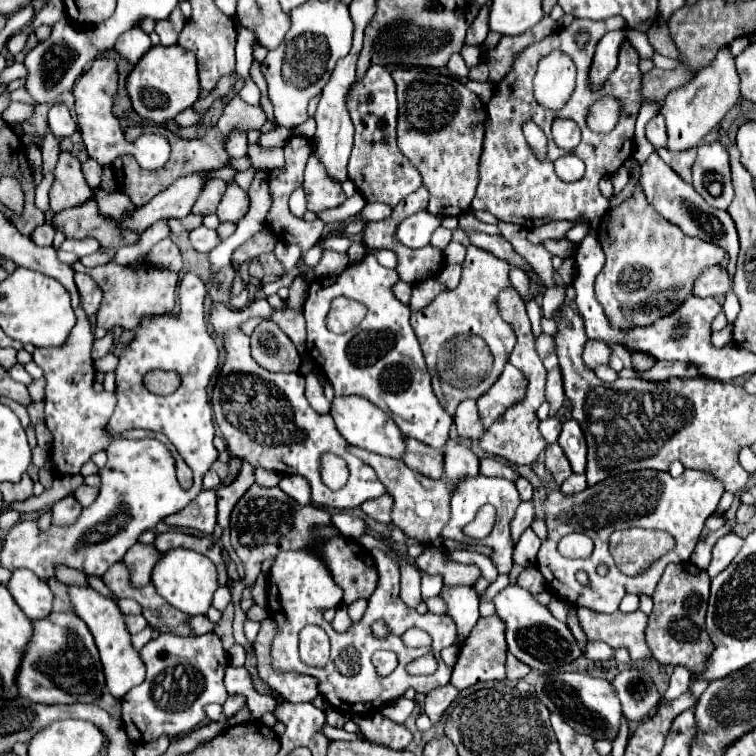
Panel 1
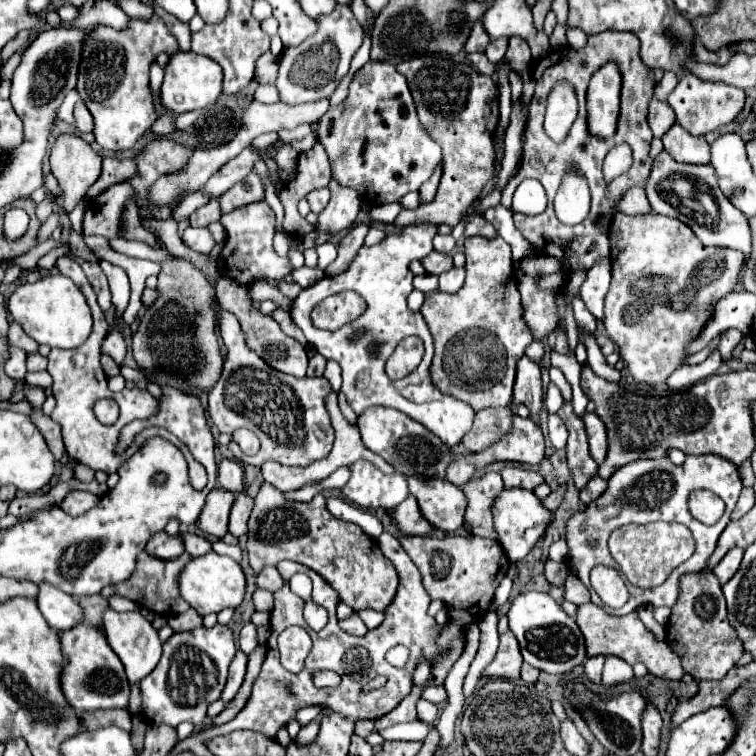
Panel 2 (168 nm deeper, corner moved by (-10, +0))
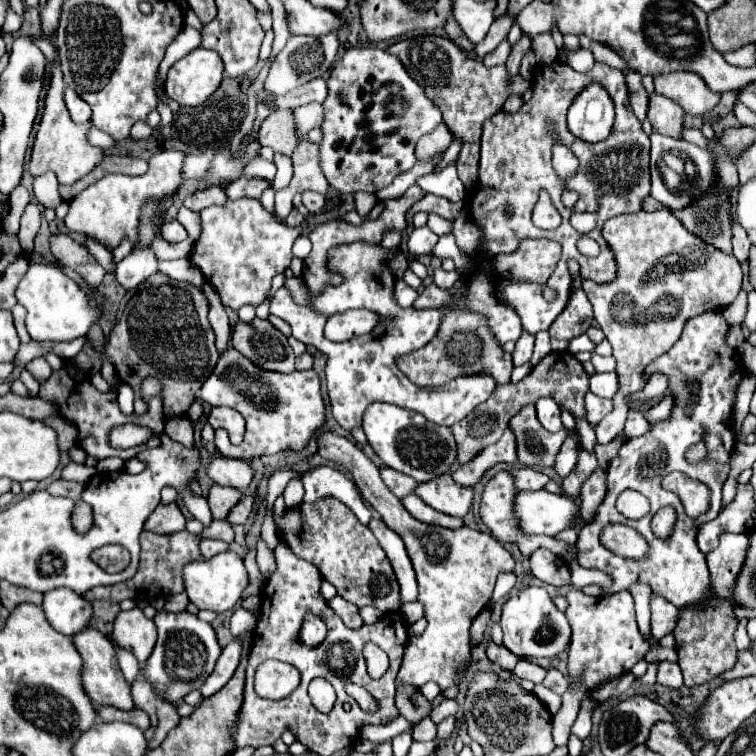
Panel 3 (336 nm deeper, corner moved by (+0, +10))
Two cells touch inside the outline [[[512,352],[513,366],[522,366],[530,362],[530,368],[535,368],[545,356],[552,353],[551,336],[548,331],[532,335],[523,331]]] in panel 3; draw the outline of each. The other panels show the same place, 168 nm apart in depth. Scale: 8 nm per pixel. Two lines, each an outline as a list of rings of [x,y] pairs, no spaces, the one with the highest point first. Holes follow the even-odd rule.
[[[540,331],[534,335],[534,347],[532,357],[530,357],[530,368],[535,368],[545,356],[552,353],[551,336],[548,331]]]
[[[522,332],[515,345],[514,352],[511,354],[513,366],[522,366],[531,360],[530,357],[532,357],[532,350],[534,347],[534,337],[535,336],[529,332]]]

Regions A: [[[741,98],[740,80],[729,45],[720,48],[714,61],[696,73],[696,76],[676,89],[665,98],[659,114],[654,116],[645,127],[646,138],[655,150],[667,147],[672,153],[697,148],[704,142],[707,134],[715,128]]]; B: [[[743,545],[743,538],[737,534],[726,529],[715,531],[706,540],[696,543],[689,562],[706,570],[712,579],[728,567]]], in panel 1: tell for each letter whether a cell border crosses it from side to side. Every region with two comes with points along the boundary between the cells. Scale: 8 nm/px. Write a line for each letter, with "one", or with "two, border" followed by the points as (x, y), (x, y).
A: two, border (659, 112), (664, 118), (667, 146)
B: two, border (728, 533), (723, 534), (713, 544), (710, 550), (710, 561), (706, 570)

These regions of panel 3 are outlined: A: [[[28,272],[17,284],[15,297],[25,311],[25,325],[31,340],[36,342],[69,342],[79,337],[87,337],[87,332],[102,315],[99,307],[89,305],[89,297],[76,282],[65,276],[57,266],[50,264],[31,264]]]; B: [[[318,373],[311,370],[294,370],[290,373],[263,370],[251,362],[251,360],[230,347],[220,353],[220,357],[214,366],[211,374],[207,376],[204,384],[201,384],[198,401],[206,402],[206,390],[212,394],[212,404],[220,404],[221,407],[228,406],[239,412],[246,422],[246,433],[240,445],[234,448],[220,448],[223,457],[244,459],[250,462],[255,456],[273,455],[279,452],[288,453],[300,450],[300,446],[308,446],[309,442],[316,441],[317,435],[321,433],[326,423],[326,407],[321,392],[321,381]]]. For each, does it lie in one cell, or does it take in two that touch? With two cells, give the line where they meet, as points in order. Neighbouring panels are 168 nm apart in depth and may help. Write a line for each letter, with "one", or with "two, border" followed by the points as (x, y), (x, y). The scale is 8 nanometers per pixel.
A: one
B: one

